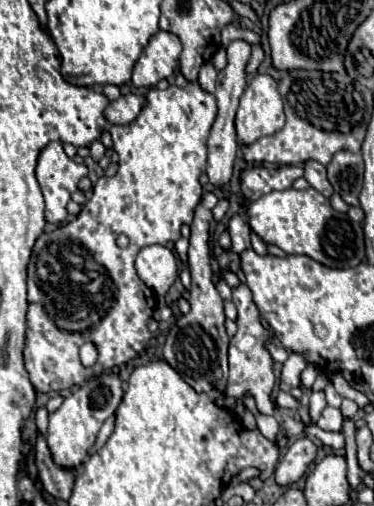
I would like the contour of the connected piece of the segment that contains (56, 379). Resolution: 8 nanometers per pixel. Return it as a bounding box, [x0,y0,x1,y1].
[24,80,218,394]

